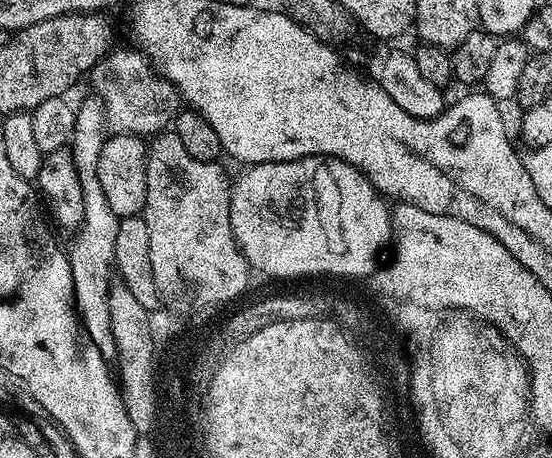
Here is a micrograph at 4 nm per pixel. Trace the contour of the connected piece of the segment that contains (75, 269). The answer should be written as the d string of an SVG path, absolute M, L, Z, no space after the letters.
M88 97L81 107L76 110L76 121L73 135L70 139L69 150L74 165L80 177L84 201L83 222L77 228L77 239L67 249L69 268L72 273L74 306L82 328L88 333L88 340L98 347L102 354L114 352L114 337L110 327L109 289L113 275L115 238L118 232L120 218L114 213L103 194L99 183L98 163L99 153L107 138L105 112L99 99Z

